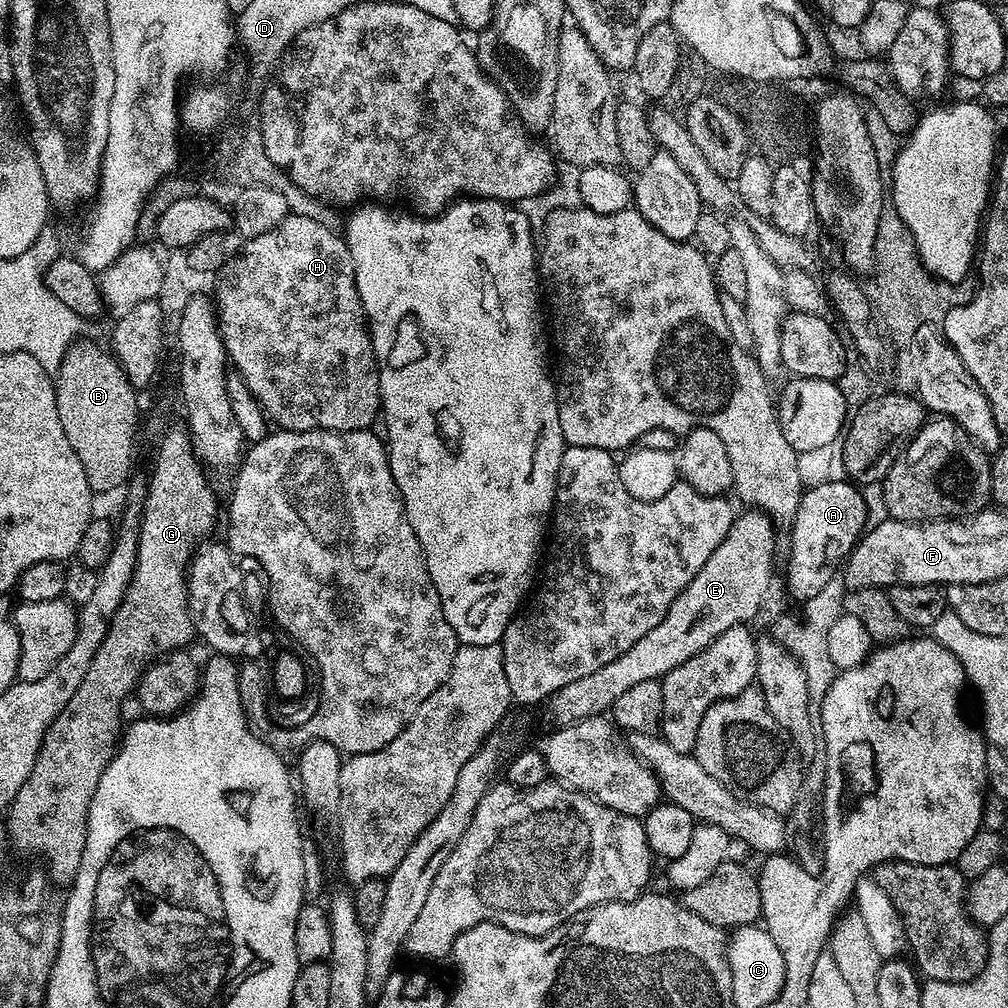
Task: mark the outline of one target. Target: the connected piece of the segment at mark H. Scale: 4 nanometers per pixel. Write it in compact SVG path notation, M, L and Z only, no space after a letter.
M289 214L268 233L245 239L239 252L224 263L216 277L214 289L216 322L220 326L220 337L228 351L231 367L240 373L244 385L254 394L265 416L277 429L286 432L362 432L368 430L381 415L380 375L376 369L376 355L372 349L372 337L368 335L368 321L364 318L364 307L358 294L354 262L350 258L348 243L339 231L331 232L320 220L312 216Z

